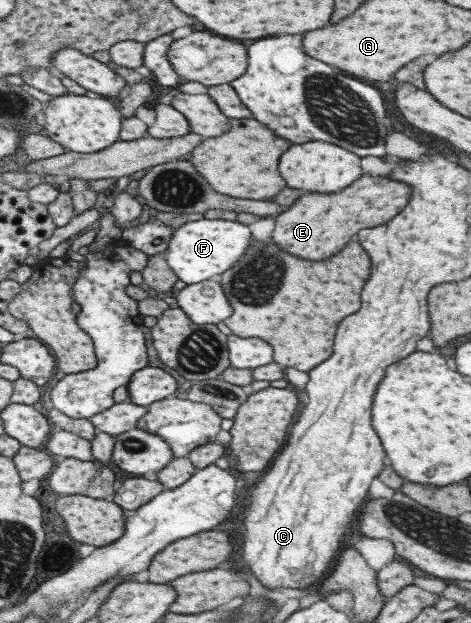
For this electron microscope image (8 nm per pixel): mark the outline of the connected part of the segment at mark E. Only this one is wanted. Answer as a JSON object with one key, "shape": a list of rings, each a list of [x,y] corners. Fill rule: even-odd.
{"shape":[[[360,174],[350,185],[333,194],[307,192],[302,194],[284,213],[276,217],[272,241],[302,259],[326,259],[336,253],[348,239],[353,239],[357,231],[366,227],[376,227],[390,217],[398,215],[410,199],[410,184],[390,181],[388,177],[370,177]]]}

